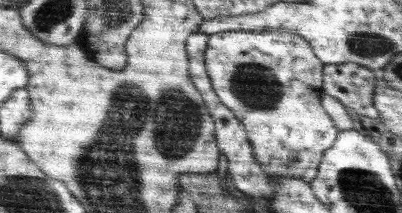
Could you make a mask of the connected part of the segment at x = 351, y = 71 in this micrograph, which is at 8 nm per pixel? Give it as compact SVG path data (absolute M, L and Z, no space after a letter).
M356 63L330 64L323 69L324 93L339 99L364 118L378 118L372 105L379 74Z

